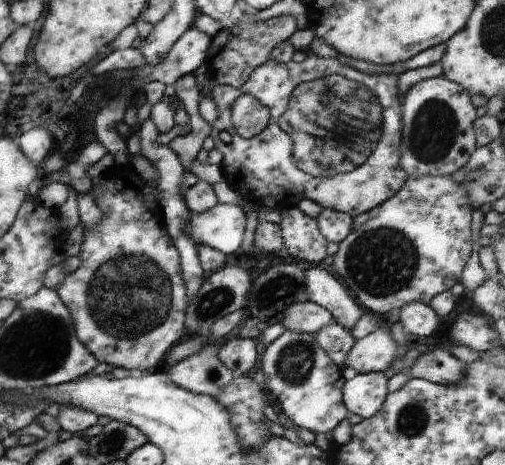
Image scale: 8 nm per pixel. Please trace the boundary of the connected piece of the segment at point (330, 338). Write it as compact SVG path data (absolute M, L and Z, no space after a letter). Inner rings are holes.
M340 324L326 326L326 328L322 328L322 332L316 334L316 342L336 366L346 368L346 362L344 362L346 354L354 346L354 338L350 336L350 332L346 328L342 328Z

